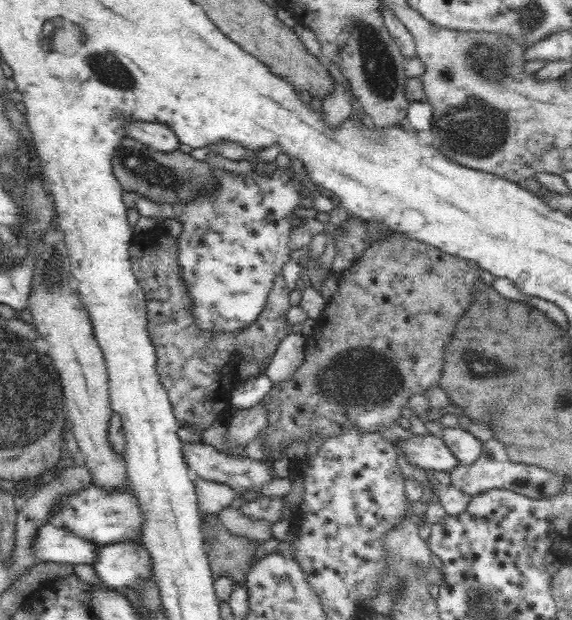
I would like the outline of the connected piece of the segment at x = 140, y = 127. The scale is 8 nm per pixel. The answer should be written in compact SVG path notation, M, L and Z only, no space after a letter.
M130 121L126 136L162 153L178 150L179 138L168 125L157 122Z

